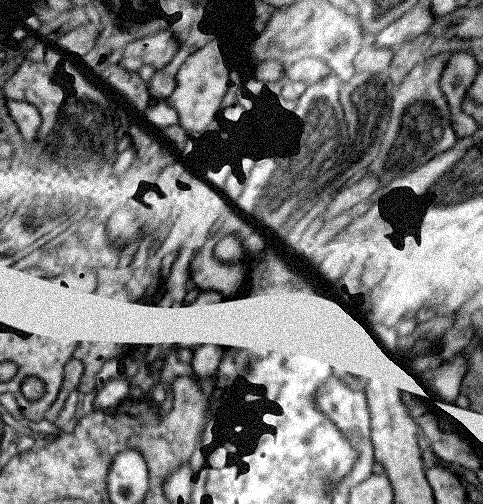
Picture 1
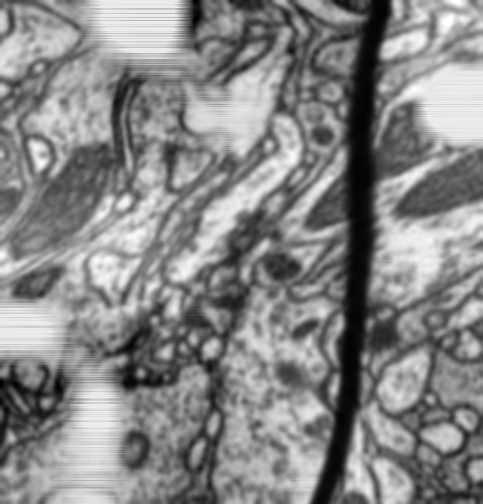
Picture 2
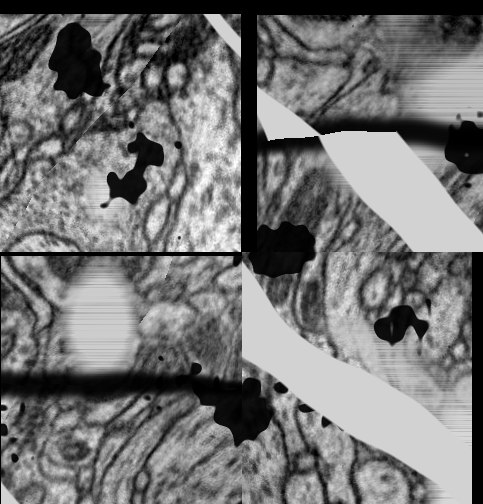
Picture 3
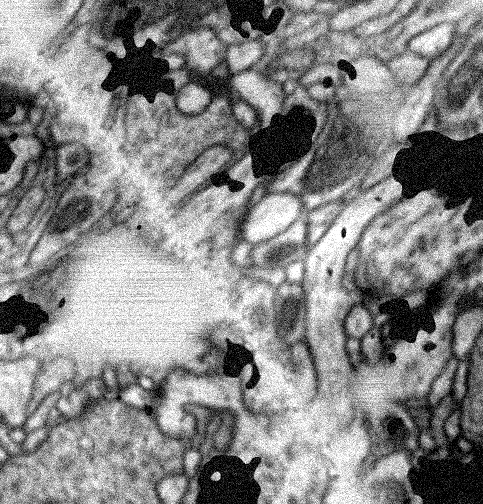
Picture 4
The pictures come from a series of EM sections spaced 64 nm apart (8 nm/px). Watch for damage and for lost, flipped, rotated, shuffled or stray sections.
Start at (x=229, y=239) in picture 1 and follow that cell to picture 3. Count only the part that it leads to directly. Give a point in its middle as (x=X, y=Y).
(x=144, y=48)

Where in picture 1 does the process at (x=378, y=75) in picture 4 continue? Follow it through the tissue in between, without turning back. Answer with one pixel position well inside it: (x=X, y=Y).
(x=310, y=70)

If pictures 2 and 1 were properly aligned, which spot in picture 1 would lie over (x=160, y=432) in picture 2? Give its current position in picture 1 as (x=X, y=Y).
(x=158, y=458)

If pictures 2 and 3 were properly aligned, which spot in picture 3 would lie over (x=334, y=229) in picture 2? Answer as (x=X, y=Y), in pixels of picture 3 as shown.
(x=107, y=412)

